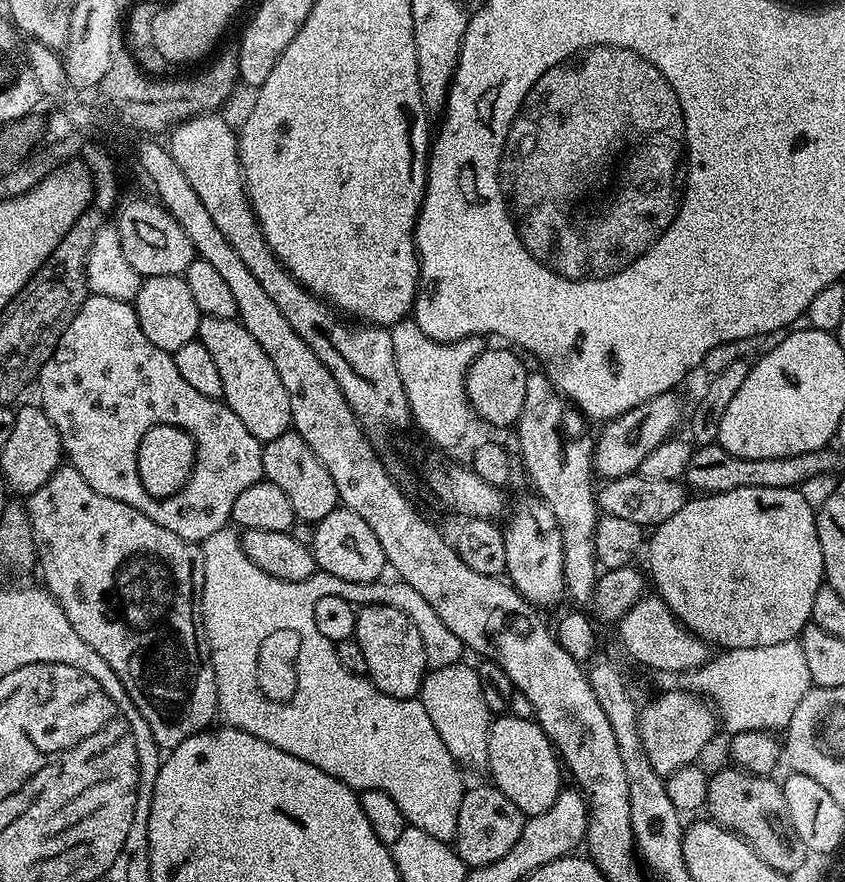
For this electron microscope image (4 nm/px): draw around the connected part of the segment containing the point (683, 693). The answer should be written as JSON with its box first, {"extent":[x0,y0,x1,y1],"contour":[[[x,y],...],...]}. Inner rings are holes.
{"extent":[639,690,718,777],"contour":[[[687,690],[661,691],[657,700],[640,708],[639,732],[651,766],[659,776],[667,777],[674,770],[695,764],[704,747],[718,732],[718,716],[705,697]],[[709,708],[709,709],[708,709]]]}

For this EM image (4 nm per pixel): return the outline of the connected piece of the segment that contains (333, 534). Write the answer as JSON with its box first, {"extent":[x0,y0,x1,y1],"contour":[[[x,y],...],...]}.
{"extent":[311,506,386,586],"contour":[[[343,506],[336,507],[326,518],[315,521],[314,542],[311,545],[316,559],[316,567],[321,572],[334,574],[334,578],[342,578],[346,582],[354,582],[364,586],[376,580],[386,572],[386,561],[382,542],[374,538],[374,530],[366,526],[365,520],[358,518],[354,510]]]}

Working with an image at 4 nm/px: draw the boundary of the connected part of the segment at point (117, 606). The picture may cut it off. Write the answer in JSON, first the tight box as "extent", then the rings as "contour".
{"extent":[26,462,218,750],"contour":[[[67,462],[61,463],[60,467],[54,470],[54,474],[50,474],[50,478],[46,478],[46,482],[27,497],[26,507],[30,526],[34,530],[38,569],[40,568],[41,574],[44,575],[43,587],[62,606],[70,626],[74,626],[74,634],[78,634],[78,638],[82,638],[82,642],[86,642],[86,646],[95,650],[107,662],[110,670],[118,674],[134,706],[150,726],[150,734],[156,739],[157,745],[161,749],[171,750],[186,742],[186,738],[205,731],[218,716],[218,686],[211,659],[206,658],[202,651],[202,636],[198,631],[200,592],[204,588],[204,559],[200,553],[200,544],[178,538],[178,534],[170,534],[170,530],[146,518],[142,510],[126,506],[126,502],[117,502],[115,498],[106,498],[106,494],[98,494],[98,490],[94,490],[94,486],[90,486],[90,482],[86,482],[86,478],[82,478],[82,474],[78,474],[78,470],[74,470],[74,466]]]}

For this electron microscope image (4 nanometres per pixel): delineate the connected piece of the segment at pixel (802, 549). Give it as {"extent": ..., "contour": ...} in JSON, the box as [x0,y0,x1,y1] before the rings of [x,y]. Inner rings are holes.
{"extent":[646,488,825,650],"contour":[[[735,488],[729,492],[714,492],[711,494],[700,494],[695,498],[689,498],[682,506],[682,510],[678,510],[678,514],[673,514],[671,518],[666,518],[666,522],[657,524],[651,533],[650,539],[646,544],[646,552],[648,548],[648,564],[652,567],[652,576],[650,572],[650,580],[656,583],[654,588],[655,595],[661,596],[666,602],[666,606],[670,606],[670,610],[678,619],[681,620],[696,636],[701,636],[709,646],[715,646],[717,649],[727,650],[729,648],[757,648],[758,646],[778,646],[778,642],[786,642],[787,640],[795,640],[803,632],[804,627],[810,623],[812,611],[814,610],[814,594],[818,594],[820,585],[825,583],[824,563],[822,562],[822,546],[818,538],[818,530],[816,529],[816,512],[810,506],[810,502],[806,502],[806,498],[802,498],[802,494],[796,488]]]}

